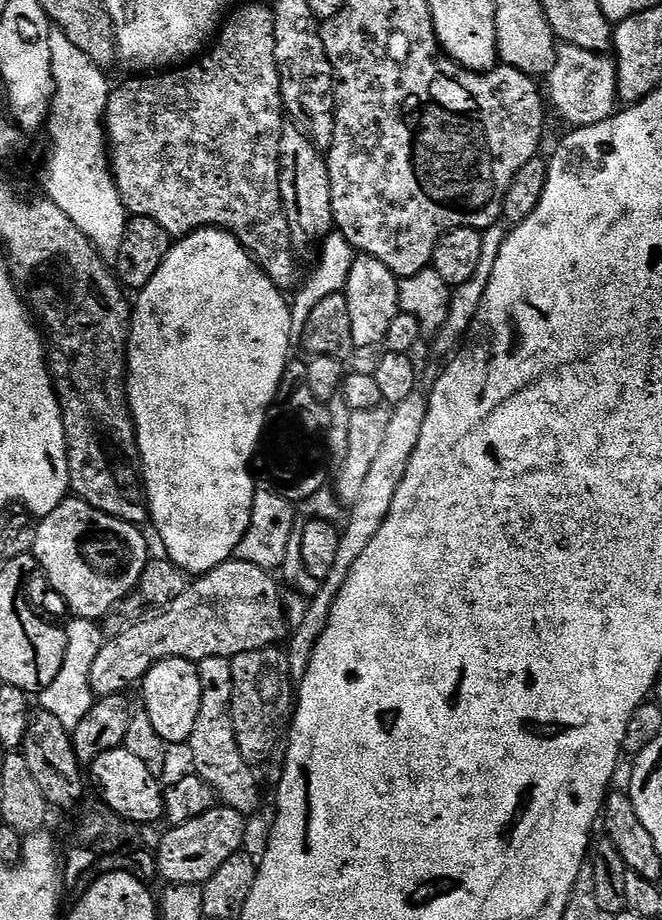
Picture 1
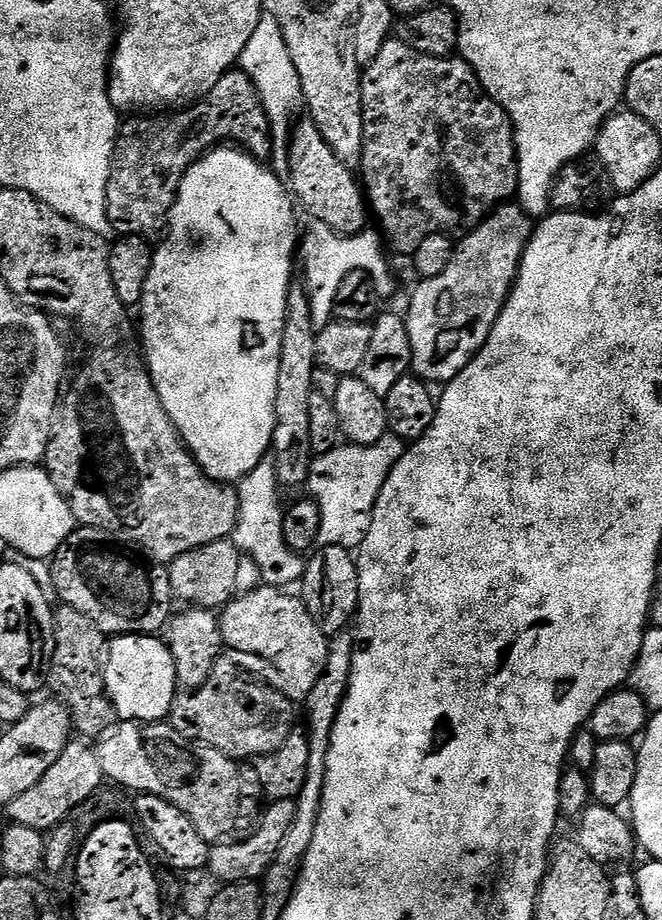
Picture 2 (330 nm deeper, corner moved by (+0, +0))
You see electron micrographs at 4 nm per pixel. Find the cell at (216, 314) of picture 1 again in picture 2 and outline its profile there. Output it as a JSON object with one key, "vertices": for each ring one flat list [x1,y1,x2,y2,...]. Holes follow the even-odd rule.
{"vertices":[[217,146,211,152,204,153,189,168,188,173,184,175,183,182,180,183,172,214,168,218,166,235,159,241,159,243,161,242,160,248,158,244,153,251,150,274,146,278,146,290,138,305,140,320,144,323,145,353,143,352,143,355,146,357,148,373,152,375,152,381,158,390,158,398,162,398,162,406,166,410,166,414,170,414,174,426,188,446,188,451,200,463,204,472,217,482,238,482,243,476,250,474,250,470,254,470,254,466,265,463,272,446,272,435,276,425,278,362,282,354,286,298,288,297,288,288,294,283,292,255,295,252,297,255,298,252,298,244,296,248,297,209,294,207,293,197,290,195,285,181,283,184,270,169,264,167,268,166,239,147]]}

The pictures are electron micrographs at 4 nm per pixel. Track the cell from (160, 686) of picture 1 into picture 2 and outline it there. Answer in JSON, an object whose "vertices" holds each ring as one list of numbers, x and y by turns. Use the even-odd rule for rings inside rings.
{"vertices":[[125,634,115,637,107,645,103,665,104,691,121,721,154,724,169,719,172,706,178,699,178,685,174,658,159,635]]}

